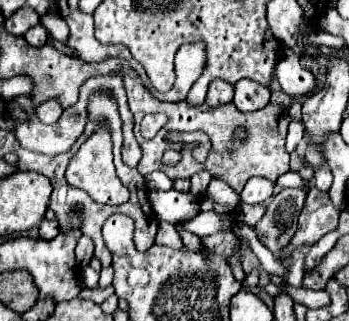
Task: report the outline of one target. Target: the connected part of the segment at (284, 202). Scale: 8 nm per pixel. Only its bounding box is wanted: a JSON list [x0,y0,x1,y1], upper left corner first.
[254,189,306,267]

